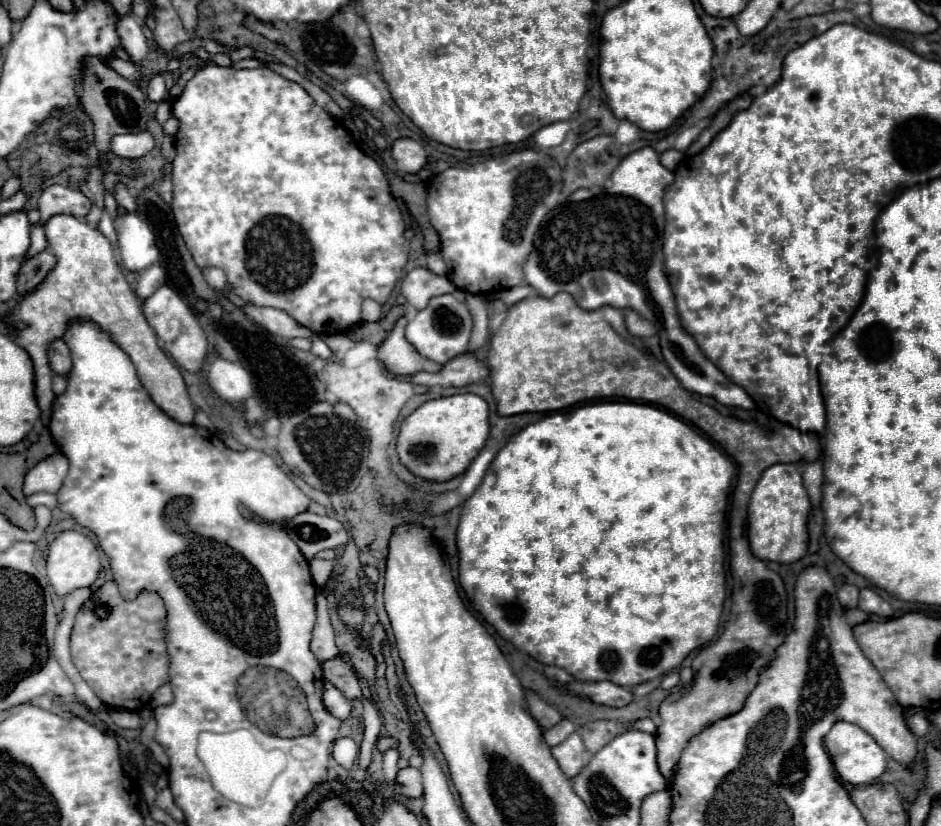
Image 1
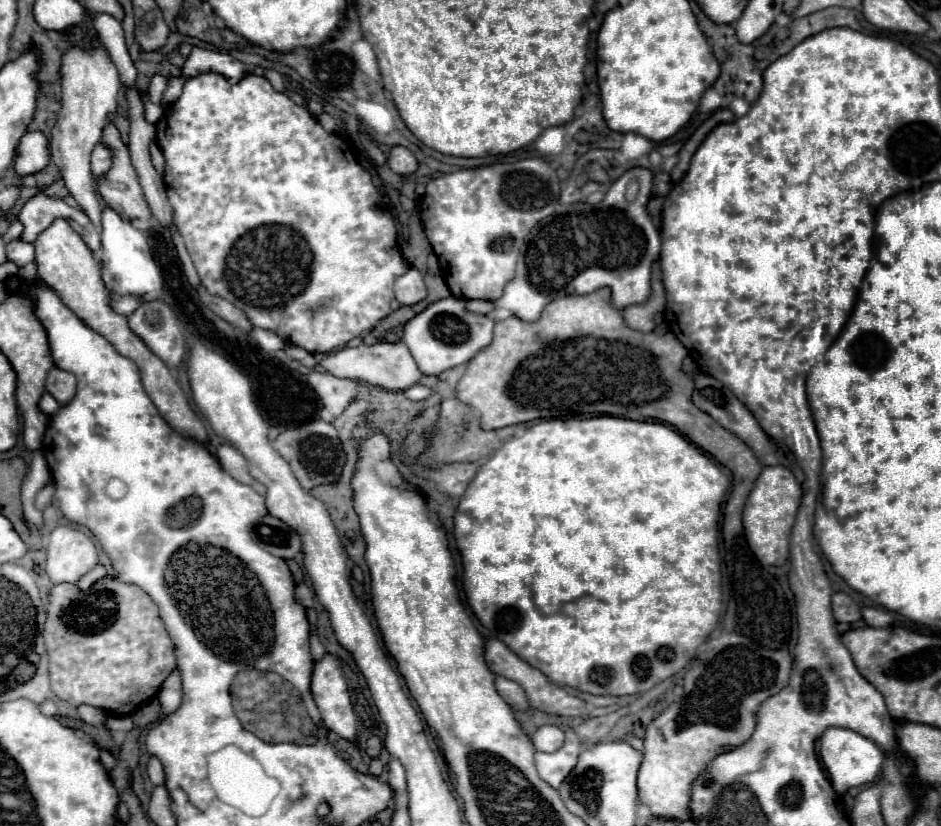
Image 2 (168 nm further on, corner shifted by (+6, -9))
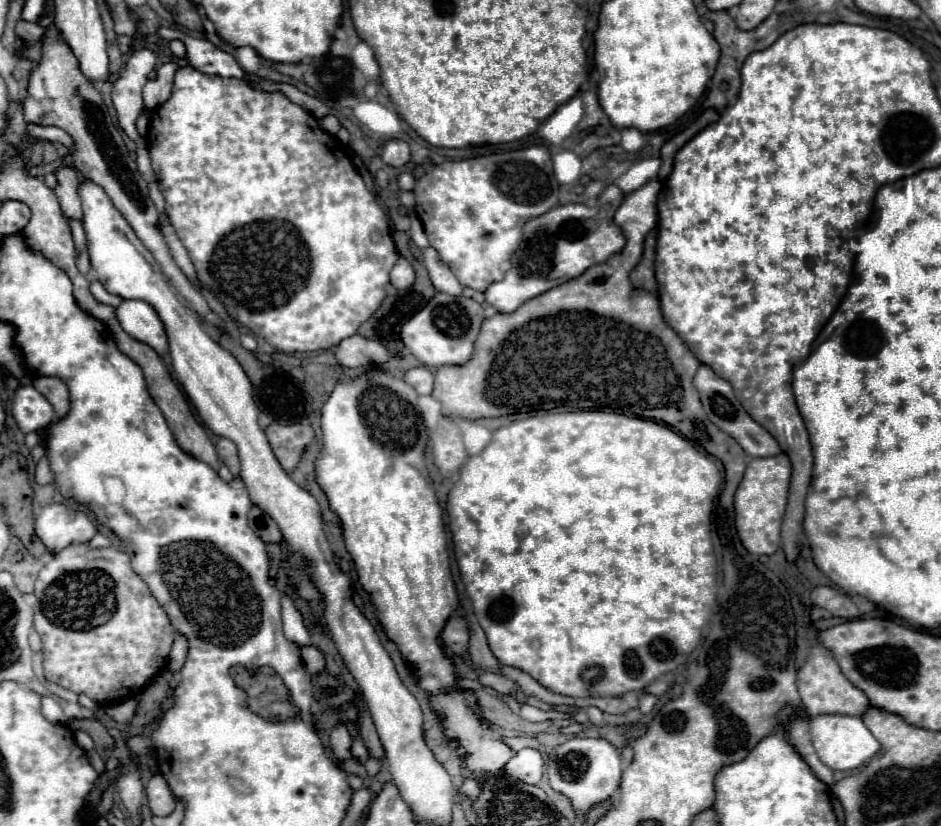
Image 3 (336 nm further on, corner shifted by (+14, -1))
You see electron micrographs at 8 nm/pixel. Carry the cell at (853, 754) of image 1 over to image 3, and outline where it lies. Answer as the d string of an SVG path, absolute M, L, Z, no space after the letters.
M818 715L810 721L810 735L820 761L836 771L856 769L874 757L880 749L880 743L856 715Z

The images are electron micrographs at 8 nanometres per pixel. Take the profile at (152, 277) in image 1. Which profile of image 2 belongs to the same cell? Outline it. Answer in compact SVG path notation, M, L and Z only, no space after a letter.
M124 295L124 297L114 297L114 299L112 299L112 307L114 307L118 313L122 313L122 315L134 313L134 311L138 309L138 305L140 305L140 299L134 297L134 295Z

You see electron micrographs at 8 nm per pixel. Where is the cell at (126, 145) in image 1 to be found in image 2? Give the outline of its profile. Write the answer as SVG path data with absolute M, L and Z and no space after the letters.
M98 143L92 151L92 175L94 175L94 179L100 179L102 175L106 175L108 169L110 169L110 151L106 151L106 147L102 147L102 143Z

